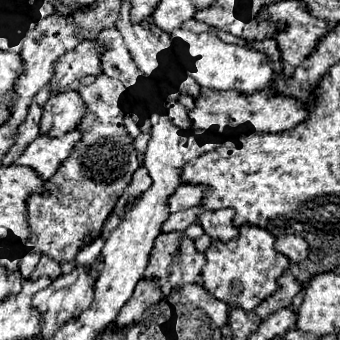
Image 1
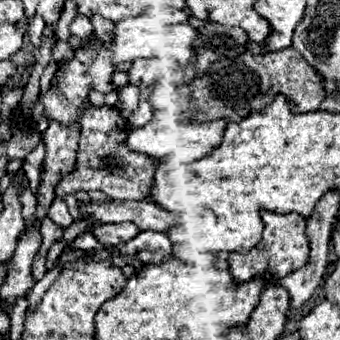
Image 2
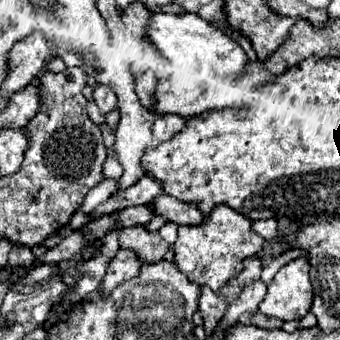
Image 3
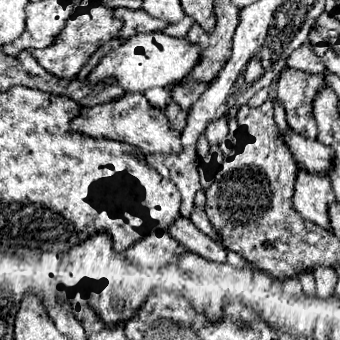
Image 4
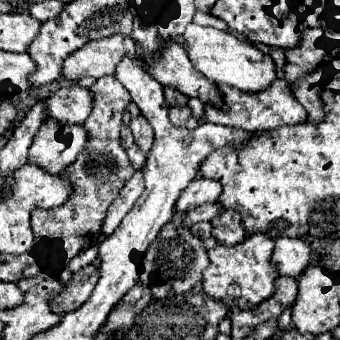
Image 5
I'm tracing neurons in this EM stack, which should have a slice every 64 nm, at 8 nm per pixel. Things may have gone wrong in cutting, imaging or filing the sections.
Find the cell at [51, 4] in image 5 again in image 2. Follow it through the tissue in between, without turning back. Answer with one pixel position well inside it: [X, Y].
[11, 10]

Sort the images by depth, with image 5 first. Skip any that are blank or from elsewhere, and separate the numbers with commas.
5, 1, 3, 4, 2

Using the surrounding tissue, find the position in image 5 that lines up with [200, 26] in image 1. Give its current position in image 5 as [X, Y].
[206, 21]

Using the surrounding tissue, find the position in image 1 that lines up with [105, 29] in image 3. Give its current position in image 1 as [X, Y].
[121, 36]

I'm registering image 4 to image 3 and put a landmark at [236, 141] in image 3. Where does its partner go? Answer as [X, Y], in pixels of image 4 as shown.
[86, 168]

